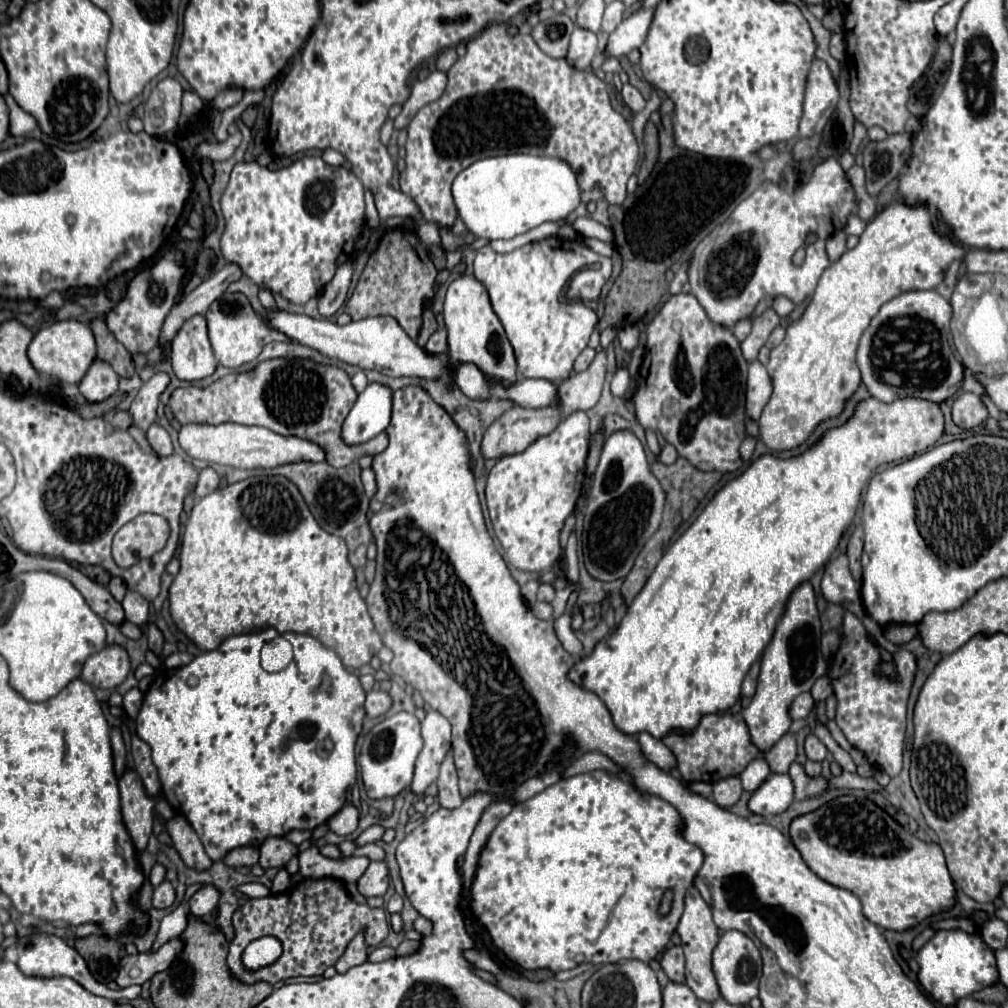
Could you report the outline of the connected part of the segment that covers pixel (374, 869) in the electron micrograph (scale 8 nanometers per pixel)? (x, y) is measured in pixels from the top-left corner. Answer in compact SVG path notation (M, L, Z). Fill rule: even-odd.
M383 860L371 862L367 872L357 882L357 888L363 896L385 896L389 890L389 868Z

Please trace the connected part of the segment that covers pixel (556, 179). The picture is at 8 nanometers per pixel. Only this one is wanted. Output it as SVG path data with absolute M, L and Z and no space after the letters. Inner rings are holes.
M507 154L477 160L459 172L453 182L453 198L469 232L485 240L507 240L549 220L567 222L567 216L581 204L581 190L575 172L565 160Z

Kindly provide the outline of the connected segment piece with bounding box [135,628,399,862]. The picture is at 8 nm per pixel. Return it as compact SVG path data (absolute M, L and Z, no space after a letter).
M267 628L263 632L253 632L253 634L229 636L219 648L197 656L187 666L181 666L181 668L175 668L175 670L165 670L163 674L159 674L155 678L155 682L147 690L143 706L139 710L139 716L135 718L137 736L151 746L153 762L155 762L155 766L159 770L159 778L161 778L161 786L163 786L165 798L175 808L175 812L179 812L181 816L185 816L189 820L189 824L193 826L193 830L201 838L207 856L213 862L221 860L227 852L231 852L235 848L259 846L269 836L285 836L291 830L313 830L319 824L325 824L337 810L341 810L341 806L345 804L347 788L351 788L355 784L357 764L359 770L359 752L361 752L357 751L357 762L355 762L355 740L359 738L359 734L367 736L369 730L373 726L377 726L381 720L385 720L385 718L389 718L393 714L399 714L399 712L391 713L389 709L387 714L379 716L379 718L367 718L367 710L366 716L365 712L363 712L365 690L363 690L359 678L355 674L351 674L343 666L343 662L339 660L339 656L333 650L325 648L319 640L315 640L313 636L307 636L307 634L287 632L283 638L291 642L293 654L295 654L291 664L285 670L275 672L275 674L265 672L261 668L261 664L259 664L259 652L261 652L263 644L267 640L273 640L275 636L279 636L279 632L273 630L273 628Z

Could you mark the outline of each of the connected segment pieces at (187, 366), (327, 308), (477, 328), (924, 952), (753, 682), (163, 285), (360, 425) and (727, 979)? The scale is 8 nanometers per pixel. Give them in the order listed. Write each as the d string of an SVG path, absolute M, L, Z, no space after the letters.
M205 316L189 318L171 342L171 366L179 380L201 380L215 372L217 360L213 356Z
M345 262L337 268L331 284L327 284L323 288L323 292L319 294L319 312L321 312L321 316L327 318L343 306L343 302L347 298L347 292L349 292L351 276L353 276L353 262Z
M461 276L451 282L445 296L445 328L449 334L451 364L475 364L481 372L487 372L487 380L503 380L503 384L515 384L517 360L513 346L503 330L501 320L491 308L489 294L481 282L473 276Z
M939 930L917 952L917 962L921 966L919 970L921 986L945 1006L951 1006L959 998L965 998L973 994L975 990L981 990L997 980L997 966L995 966L993 950L983 944L979 934L977 936L967 934L963 930Z
M755 662L749 670L749 674L745 676L743 682L743 696L753 696L755 688L757 688L757 678L759 678L759 662Z
M161 258L153 266L137 272L135 278L129 282L127 294L123 296L123 300L111 312L107 312L105 322L109 330L131 354L147 354L157 346L161 324L169 314L171 306L175 304L183 274L185 270L179 264Z
M369 384L353 404L343 424L343 440L361 444L383 432L391 422L393 392L385 384Z
M739 930L723 932L713 952L713 972L717 976L721 994L729 1004L737 1004L737 1006L749 1004L759 994L759 980L763 974L763 960L759 948L753 944L749 936L745 936Z

